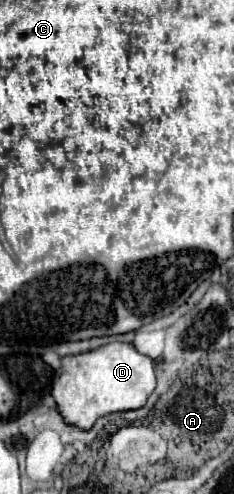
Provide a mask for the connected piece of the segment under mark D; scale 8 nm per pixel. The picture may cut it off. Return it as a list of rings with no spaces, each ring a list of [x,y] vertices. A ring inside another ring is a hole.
[[[108,342],[90,352],[64,356],[52,382],[52,396],[68,424],[72,422],[82,430],[90,430],[100,416],[144,406],[156,388],[156,366],[160,362],[162,356],[150,358],[128,342]]]

